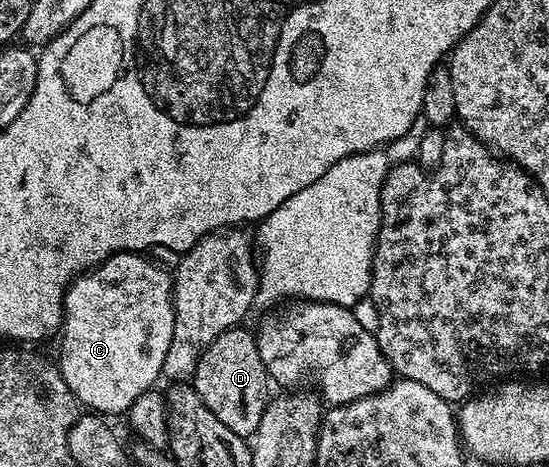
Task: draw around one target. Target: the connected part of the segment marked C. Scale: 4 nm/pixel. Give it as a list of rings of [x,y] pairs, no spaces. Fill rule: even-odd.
[[[117,251],[105,262],[83,272],[63,299],[63,344],[59,347],[57,366],[65,385],[88,412],[104,417],[122,416],[141,397],[160,382],[165,353],[173,341],[175,302],[171,299],[173,279],[143,253]]]

